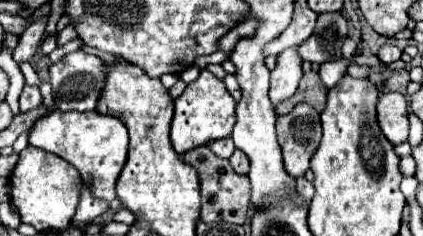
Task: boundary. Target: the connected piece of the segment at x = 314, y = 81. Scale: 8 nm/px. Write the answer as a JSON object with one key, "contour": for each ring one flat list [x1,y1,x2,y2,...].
{"contour":[[309,72,301,78,301,84,299,84,299,90,295,92,295,96,291,100,287,100,285,104,277,106,277,114,287,114,289,110,293,110,301,102,307,102,317,112,321,112,325,108,325,92,327,92,327,86,321,82,319,74]]}

